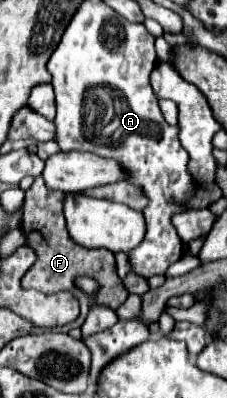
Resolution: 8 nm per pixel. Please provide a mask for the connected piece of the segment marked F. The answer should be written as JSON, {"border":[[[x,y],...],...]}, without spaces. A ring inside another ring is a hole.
{"border":[[[39,175],[39,177],[35,177],[33,185],[27,189],[25,201],[23,201],[23,233],[29,241],[29,247],[33,251],[37,251],[37,265],[33,265],[23,275],[21,287],[23,289],[37,289],[37,291],[43,291],[47,295],[67,289],[81,303],[81,315],[73,323],[57,327],[55,331],[59,331],[59,333],[67,333],[73,327],[81,327],[87,313],[89,313],[89,303],[97,303],[97,305],[105,305],[109,309],[117,309],[127,299],[127,291],[125,291],[121,279],[117,277],[117,265],[115,265],[113,253],[85,249],[69,237],[65,217],[63,217],[63,197],[65,197],[65,193],[47,189],[43,177]],[[77,277],[93,277],[101,285],[101,299],[97,299],[97,301],[87,299],[87,295],[81,293],[77,289],[77,285],[73,283]]]}

